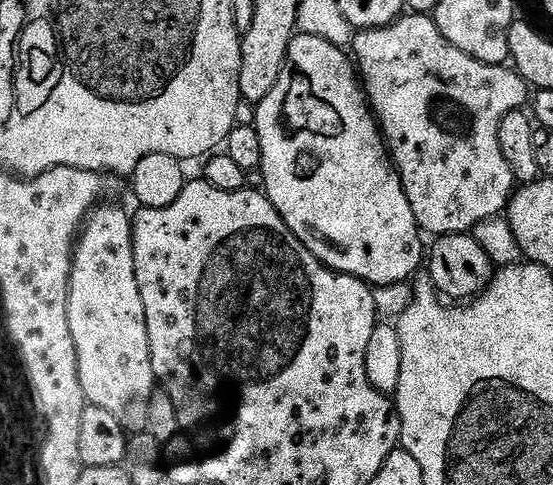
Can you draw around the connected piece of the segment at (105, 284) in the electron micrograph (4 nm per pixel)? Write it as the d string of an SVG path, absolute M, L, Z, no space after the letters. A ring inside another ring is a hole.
M109 203L94 207L77 237L69 278L67 318L71 322L71 338L75 338L79 382L83 386L86 401L103 406L103 410L108 410L125 427L126 433L132 434L145 431L147 402L151 402L151 394L155 390L155 377L151 366L143 294L139 294L139 282L135 278L133 221L130 213Z

